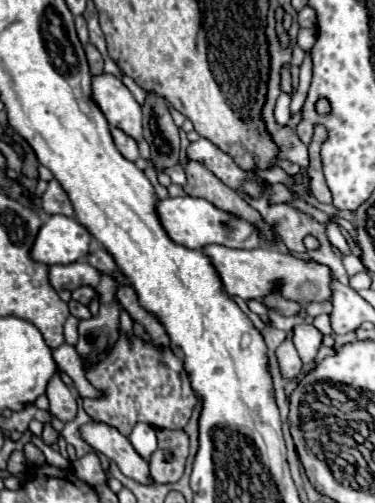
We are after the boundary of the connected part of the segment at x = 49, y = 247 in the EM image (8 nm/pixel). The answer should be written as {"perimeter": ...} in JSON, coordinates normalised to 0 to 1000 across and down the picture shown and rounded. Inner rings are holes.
{"perimeter":[[[133,427],[107,451],[80,511],[117,527],[181,527],[235,507],[245,467],[176,427]]]}

